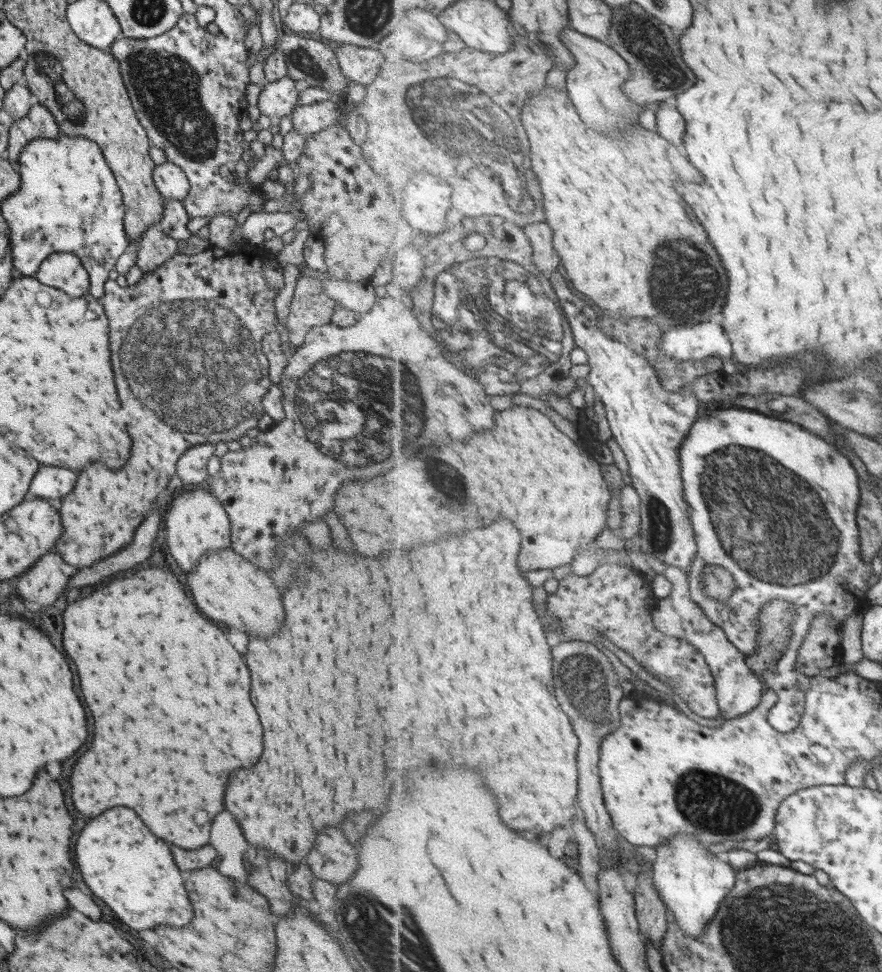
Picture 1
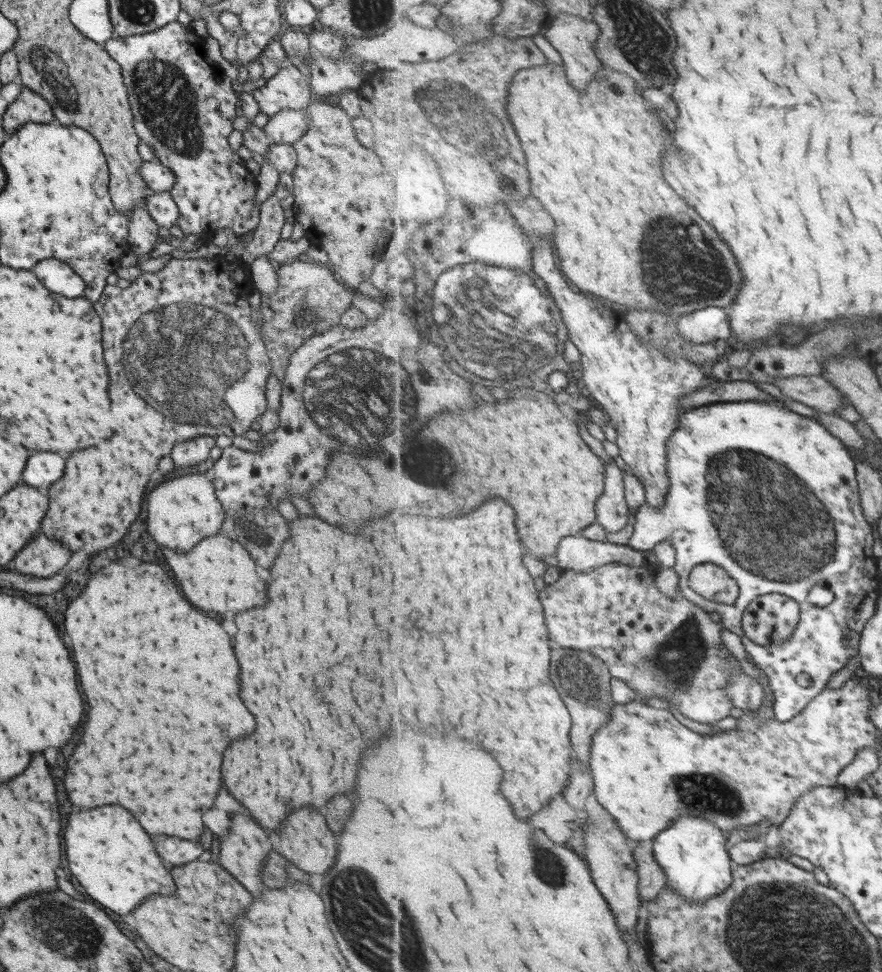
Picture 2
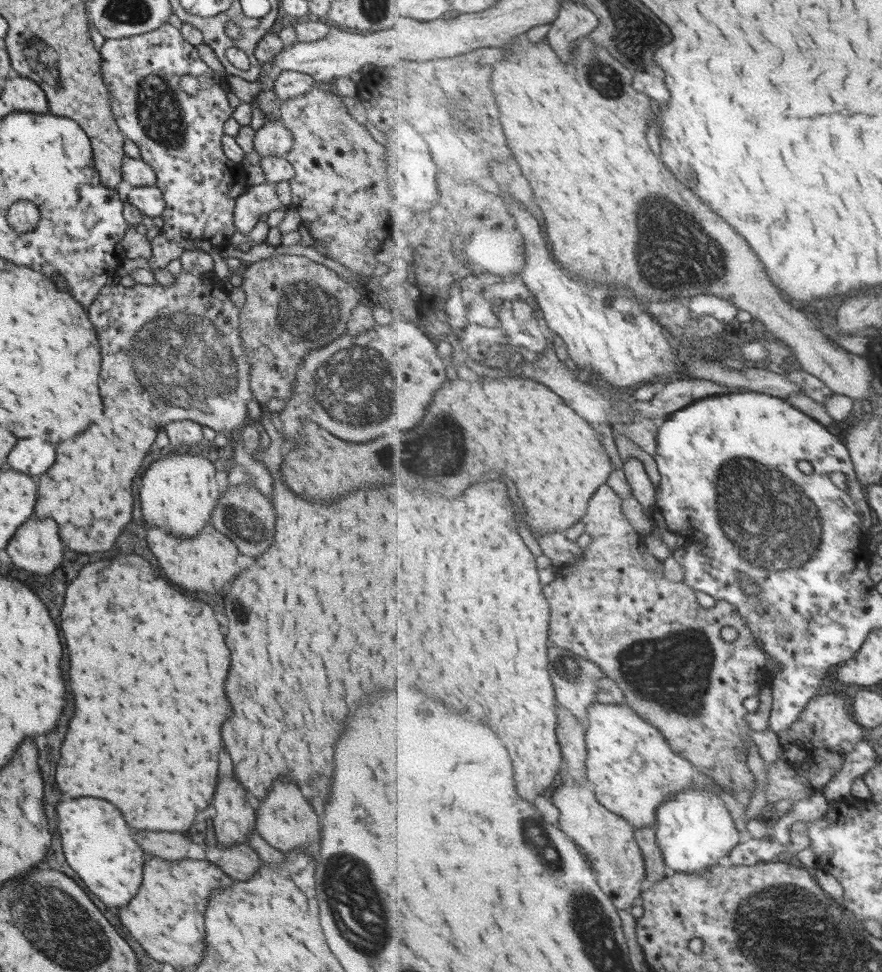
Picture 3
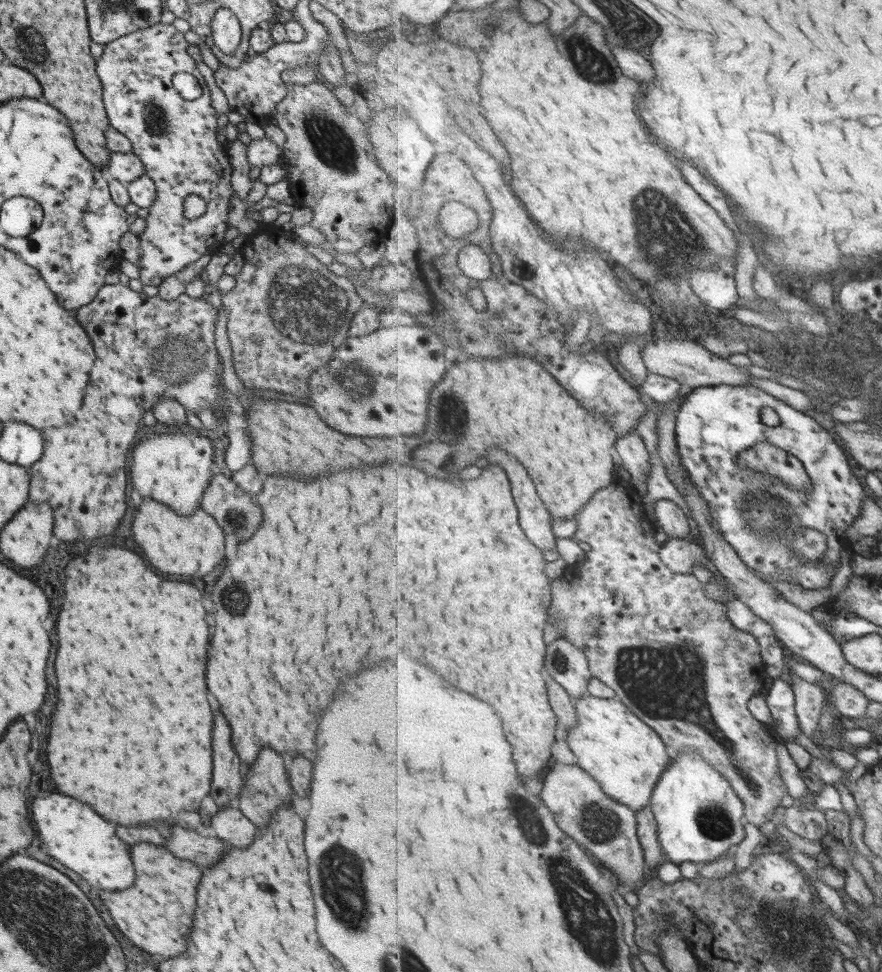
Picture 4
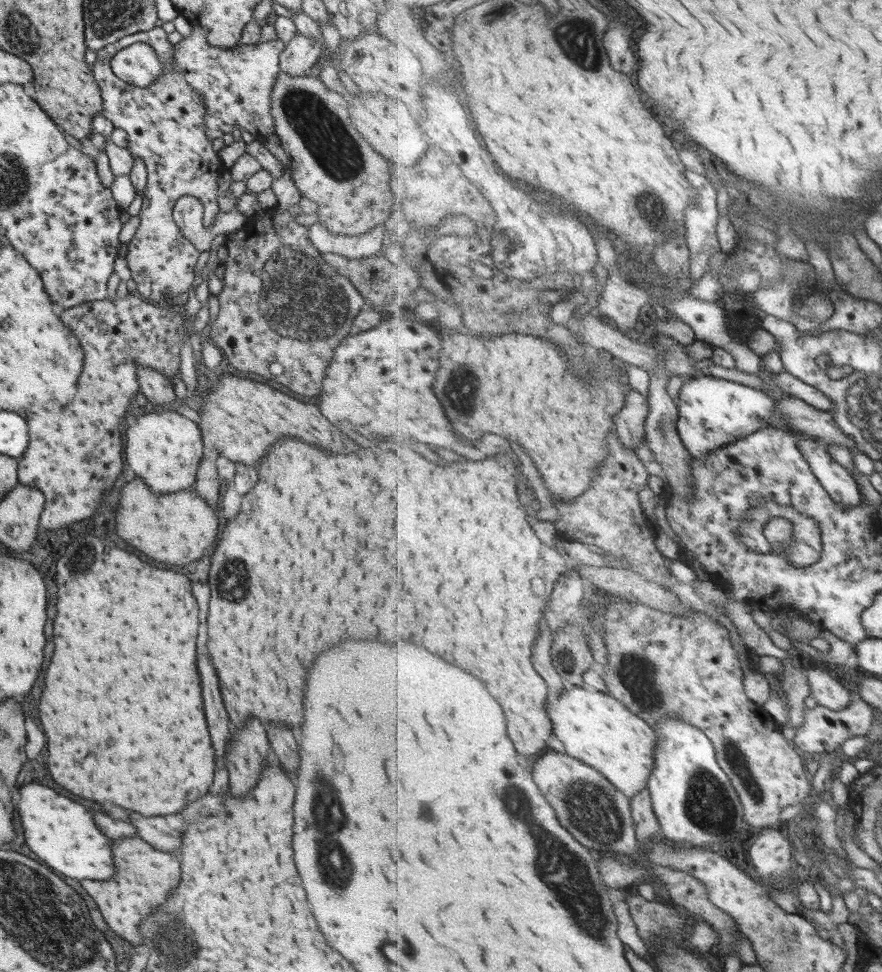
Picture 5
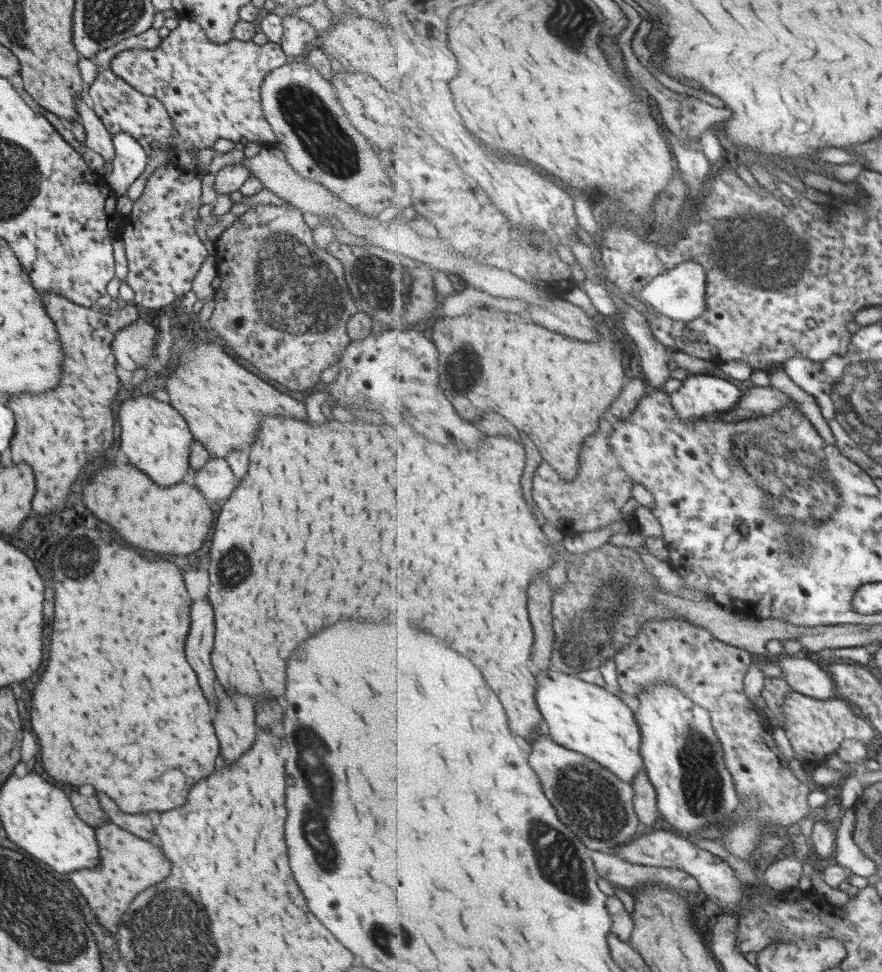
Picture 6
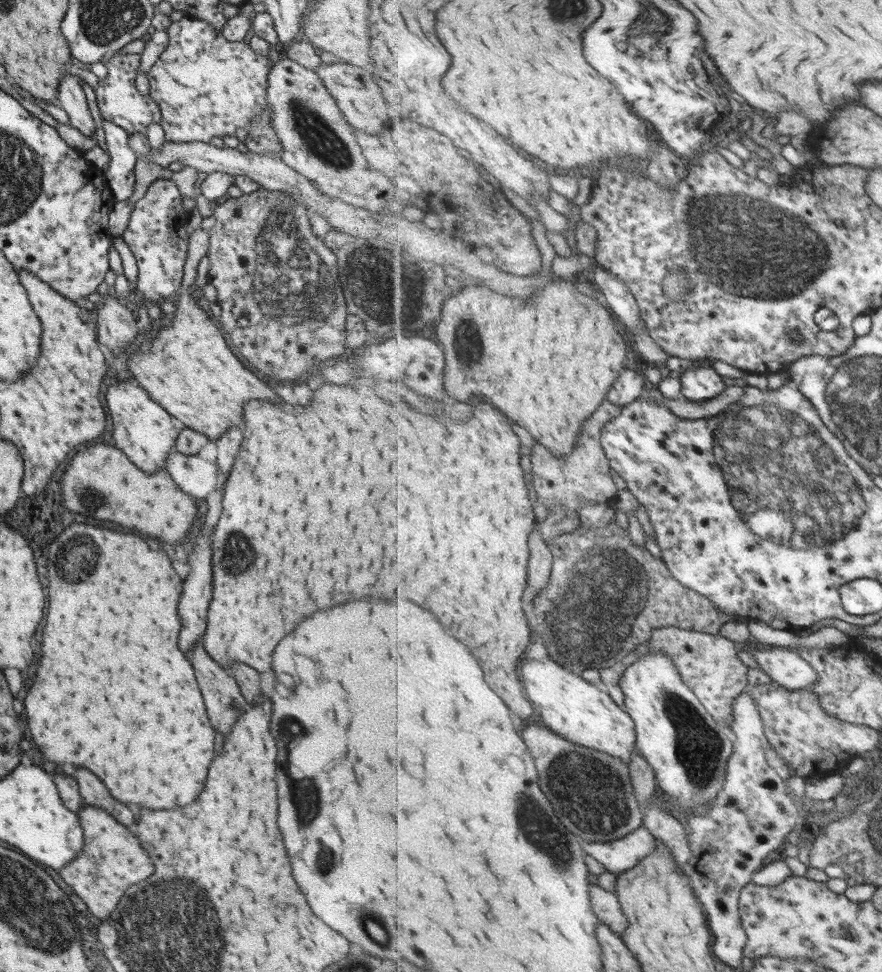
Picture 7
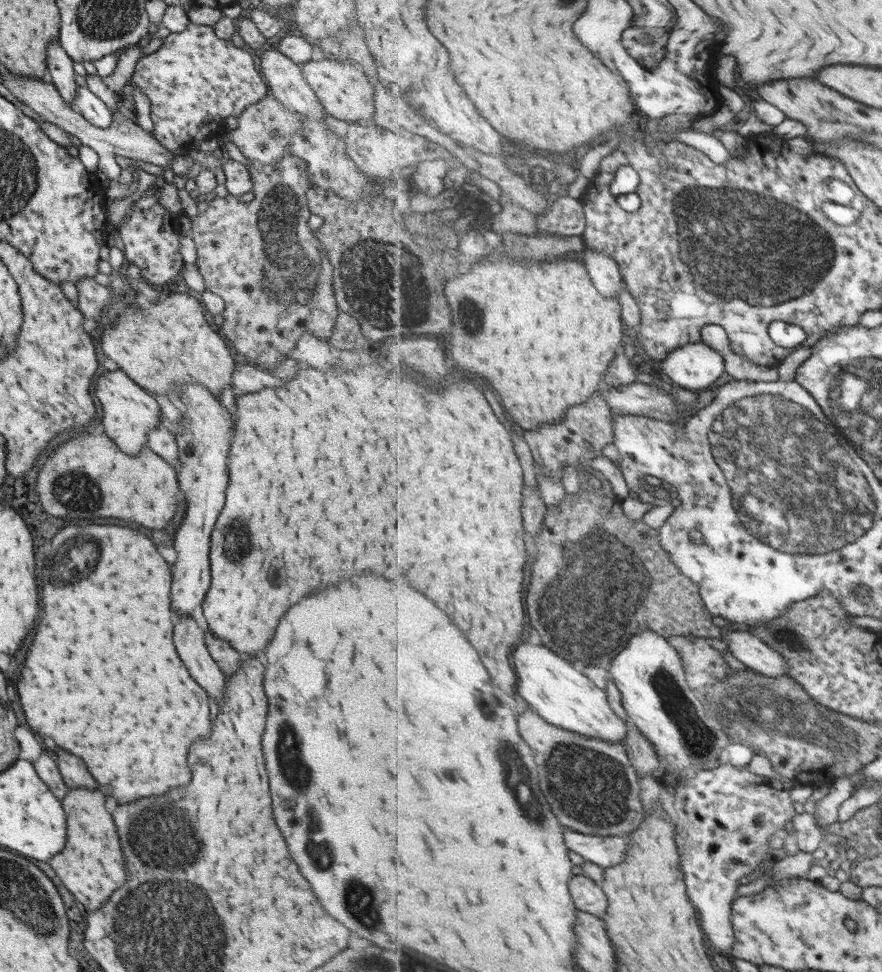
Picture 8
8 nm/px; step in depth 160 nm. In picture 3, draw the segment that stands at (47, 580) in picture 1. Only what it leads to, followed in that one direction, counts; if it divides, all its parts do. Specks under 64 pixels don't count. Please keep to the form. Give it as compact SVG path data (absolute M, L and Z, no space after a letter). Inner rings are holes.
M31 516L15 529L4 549L19 570L47 574L61 563L63 547L52 518Z

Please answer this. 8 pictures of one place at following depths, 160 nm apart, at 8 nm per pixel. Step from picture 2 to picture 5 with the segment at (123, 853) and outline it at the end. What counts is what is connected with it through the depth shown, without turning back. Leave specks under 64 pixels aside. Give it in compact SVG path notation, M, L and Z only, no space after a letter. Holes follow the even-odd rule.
M23 784L21 790L13 794L13 808L19 816L19 824L23 830L23 838L27 848L37 854L39 860L43 860L49 868L55 872L75 878L75 880L107 880L113 874L113 860L109 852L109 840L95 828L91 814L77 802L67 800L65 796L59 796L55 790L41 786L41 784Z

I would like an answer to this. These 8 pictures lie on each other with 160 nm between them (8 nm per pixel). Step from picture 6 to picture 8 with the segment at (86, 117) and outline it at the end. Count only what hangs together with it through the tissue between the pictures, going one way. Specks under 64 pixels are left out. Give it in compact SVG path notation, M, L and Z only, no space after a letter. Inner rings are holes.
M58 41L48 42L46 46L46 74L47 79L53 84L59 98L73 109L73 98L75 98L75 88L77 88L71 67L72 59L59 46Z

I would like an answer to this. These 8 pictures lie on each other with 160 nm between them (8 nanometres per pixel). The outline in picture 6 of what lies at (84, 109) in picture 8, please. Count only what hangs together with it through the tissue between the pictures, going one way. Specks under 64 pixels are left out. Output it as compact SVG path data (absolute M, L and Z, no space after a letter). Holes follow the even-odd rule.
M129 134L111 135L113 145L113 160L111 172L104 172L103 179L119 197L125 196L129 185L145 168L146 152L143 147L129 137Z

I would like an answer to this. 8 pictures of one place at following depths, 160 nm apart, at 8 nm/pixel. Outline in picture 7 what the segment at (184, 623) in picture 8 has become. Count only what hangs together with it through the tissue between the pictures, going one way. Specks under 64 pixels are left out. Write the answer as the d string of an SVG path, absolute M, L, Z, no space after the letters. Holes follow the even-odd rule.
M197 642L197 646L193 646L193 650L189 652L187 656L189 664L193 666L193 674L195 674L195 680L197 680L197 686L201 690L201 696L203 696L203 702L205 702L205 708L207 708L207 718L211 722L211 726L219 732L219 734L227 734L232 729L232 724L236 721L236 718L245 712L249 708L248 702L243 698L240 693L237 683L234 678L227 676L227 672L217 666L209 656L207 652L203 650L201 642Z

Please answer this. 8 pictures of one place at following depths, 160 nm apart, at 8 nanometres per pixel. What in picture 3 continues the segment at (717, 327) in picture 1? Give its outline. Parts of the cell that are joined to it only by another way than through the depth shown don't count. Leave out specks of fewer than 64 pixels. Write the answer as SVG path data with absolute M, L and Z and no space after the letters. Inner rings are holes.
M702 294L688 300L690 302L691 316L701 318L703 315L711 315L723 323L737 320L740 308L731 300L712 294Z

